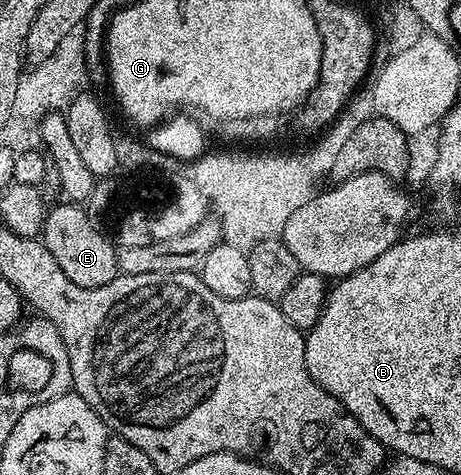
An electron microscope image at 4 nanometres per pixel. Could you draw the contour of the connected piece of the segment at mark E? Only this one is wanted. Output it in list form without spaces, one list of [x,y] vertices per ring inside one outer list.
[[[61,201],[58,207],[50,206],[45,216],[45,228],[42,229],[40,238],[45,244],[45,248],[55,257],[55,265],[67,273],[75,285],[84,287],[98,287],[107,285],[107,281],[117,278],[118,248],[114,240],[109,239],[93,224],[91,216],[85,212],[84,206],[72,201]]]

